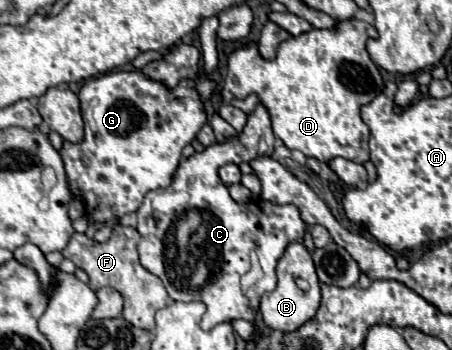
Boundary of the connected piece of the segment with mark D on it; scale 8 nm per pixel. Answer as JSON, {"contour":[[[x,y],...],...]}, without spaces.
{"contour":[[[346,20],[338,30],[316,30],[288,38],[274,60],[264,60],[256,44],[236,50],[228,58],[228,74],[220,86],[224,102],[258,94],[270,110],[272,130],[290,150],[300,150],[320,162],[340,156],[358,164],[368,160],[370,130],[360,118],[360,108],[384,90],[380,68],[366,52],[366,40],[376,36],[368,22]]]}

